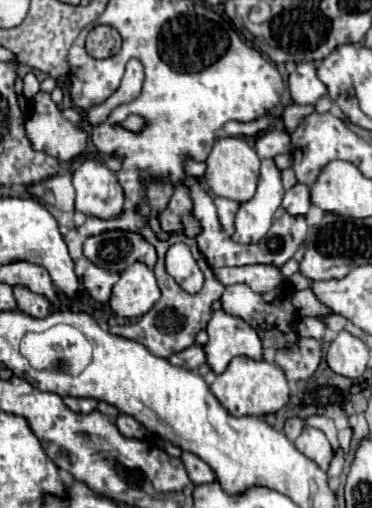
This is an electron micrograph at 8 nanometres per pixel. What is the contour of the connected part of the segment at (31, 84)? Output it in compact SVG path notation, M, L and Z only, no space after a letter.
M28 71L22 81L24 81L24 95L26 95L28 99L32 99L32 97L40 91L40 81L38 81L38 77L36 77L32 71Z

